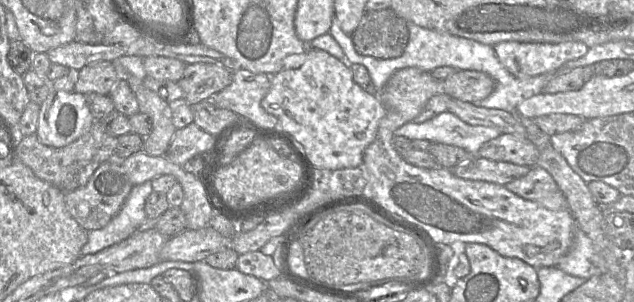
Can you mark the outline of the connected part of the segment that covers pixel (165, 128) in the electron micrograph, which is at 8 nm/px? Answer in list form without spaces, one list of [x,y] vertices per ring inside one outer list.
[[[127,76],[127,83],[136,96],[139,111],[152,120],[150,134],[143,137],[143,151],[150,156],[164,156],[176,131],[171,105],[134,76]]]

